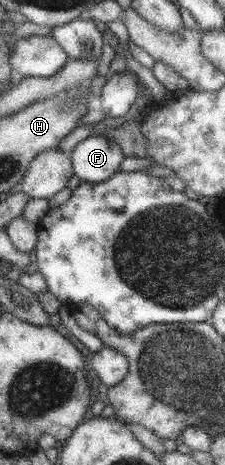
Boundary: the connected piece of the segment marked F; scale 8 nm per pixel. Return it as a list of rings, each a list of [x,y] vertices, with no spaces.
[[[89,136],[79,141],[70,157],[73,175],[90,183],[100,183],[121,168],[123,154],[114,140]]]

